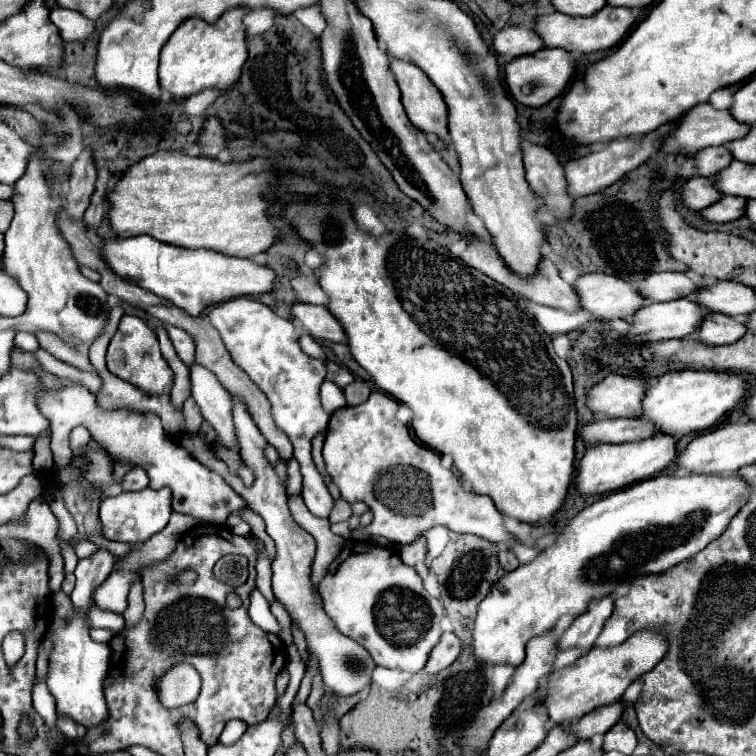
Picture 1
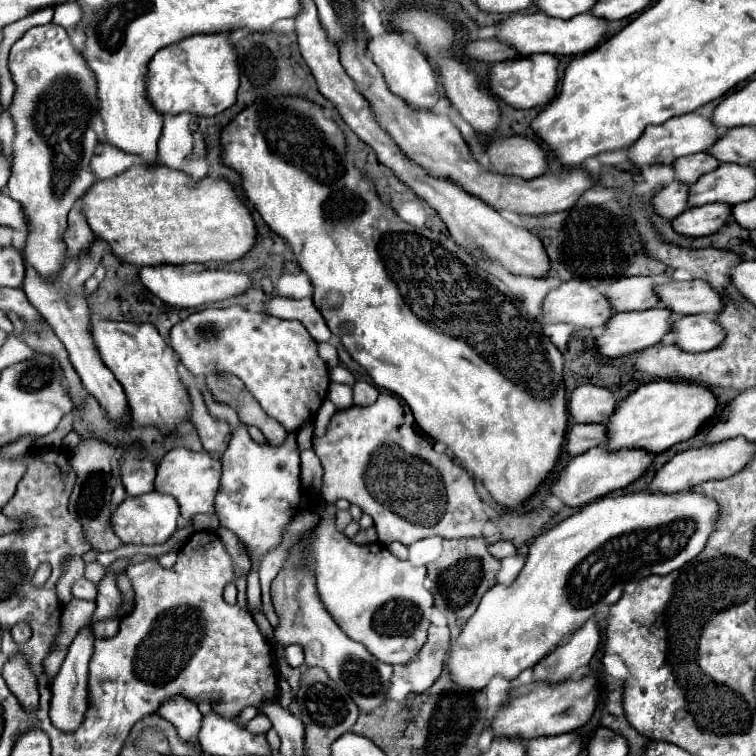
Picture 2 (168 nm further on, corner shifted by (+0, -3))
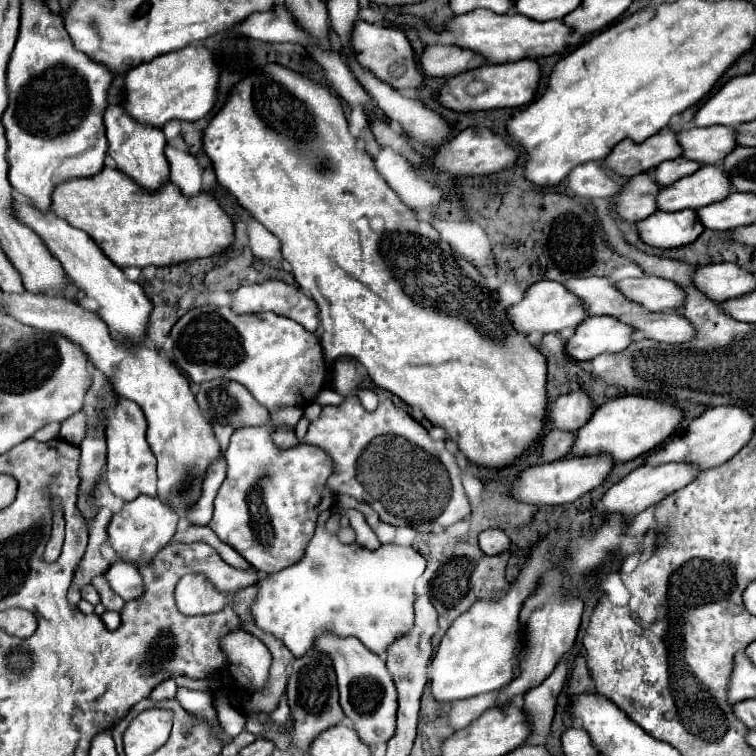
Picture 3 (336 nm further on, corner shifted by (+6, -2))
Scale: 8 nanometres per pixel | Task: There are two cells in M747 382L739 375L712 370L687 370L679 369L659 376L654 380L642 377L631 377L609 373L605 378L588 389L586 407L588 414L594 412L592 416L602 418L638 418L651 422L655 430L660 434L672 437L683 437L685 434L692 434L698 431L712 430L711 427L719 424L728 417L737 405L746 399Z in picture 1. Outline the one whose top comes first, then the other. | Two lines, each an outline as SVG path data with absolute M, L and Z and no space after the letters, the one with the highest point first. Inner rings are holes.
M679 369L650 380L649 386L642 399L641 419L651 422L655 430L660 434L670 435L672 437L683 437L685 434L692 434L698 431L712 430L711 427L719 424L728 417L737 405L746 399L747 382L739 375L712 370L687 370Z
M609 373L605 378L588 389L586 407L588 414L602 418L638 418L642 415L642 399L649 386L648 380L642 377L631 377Z

